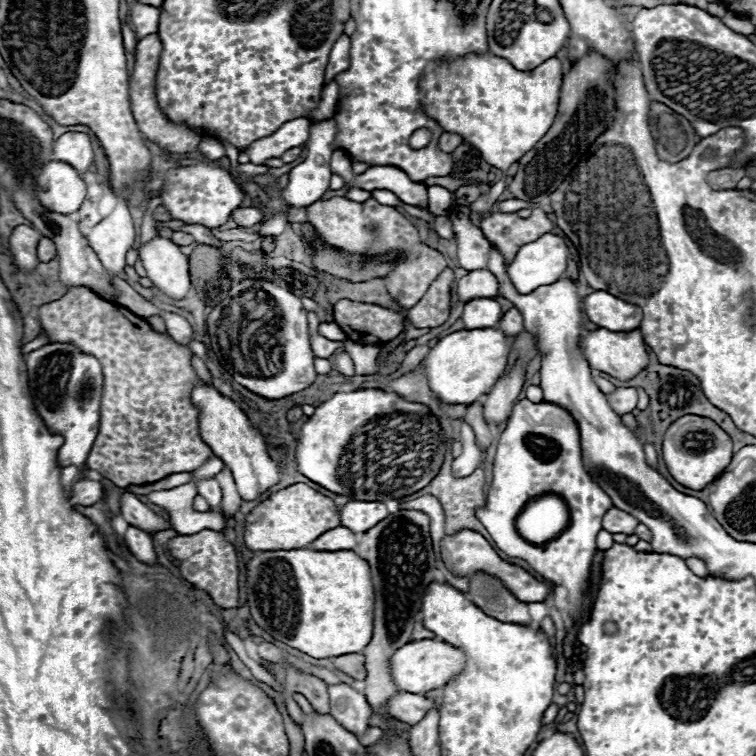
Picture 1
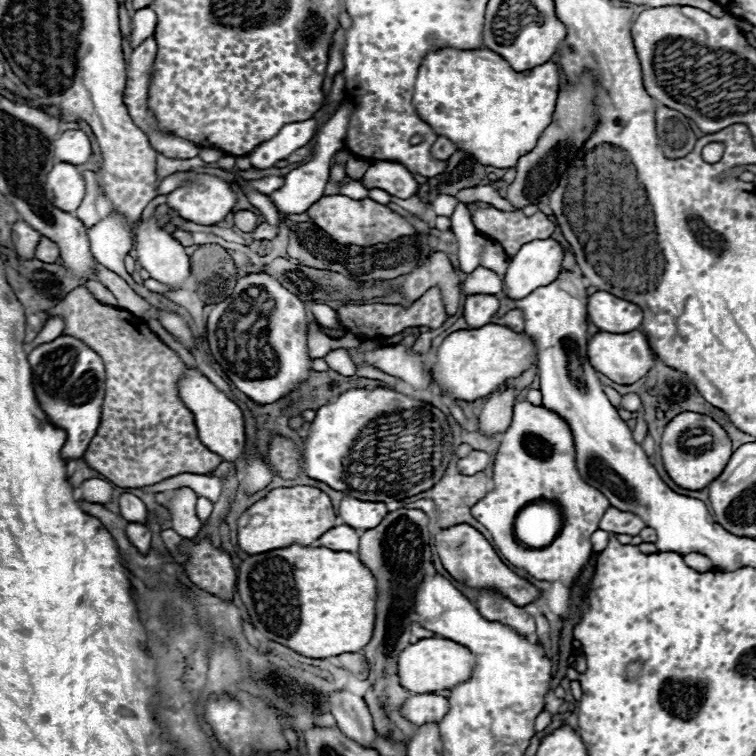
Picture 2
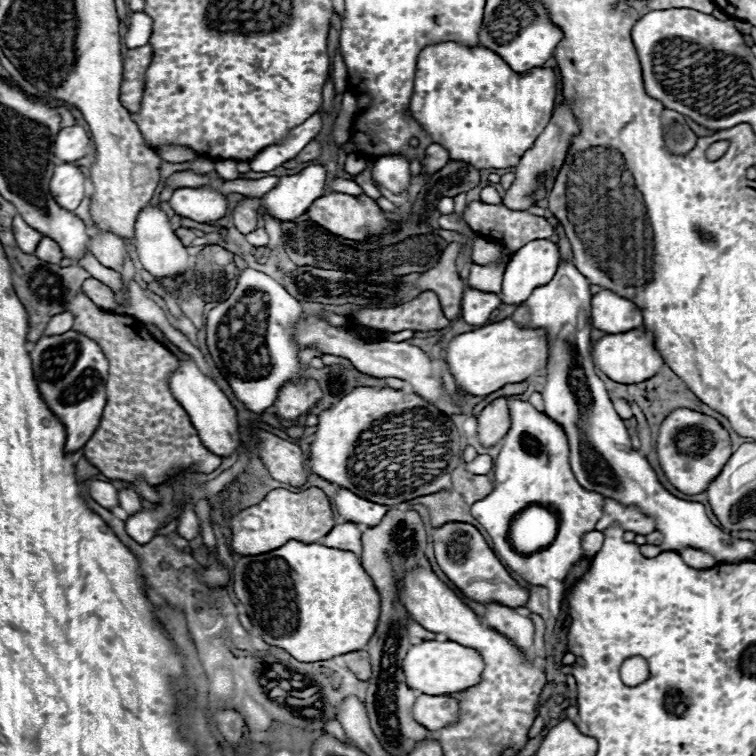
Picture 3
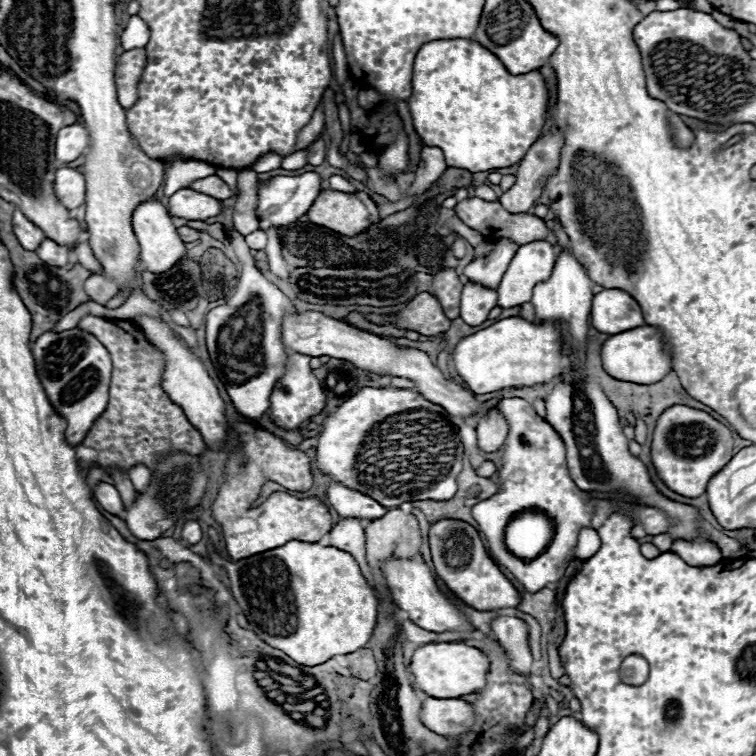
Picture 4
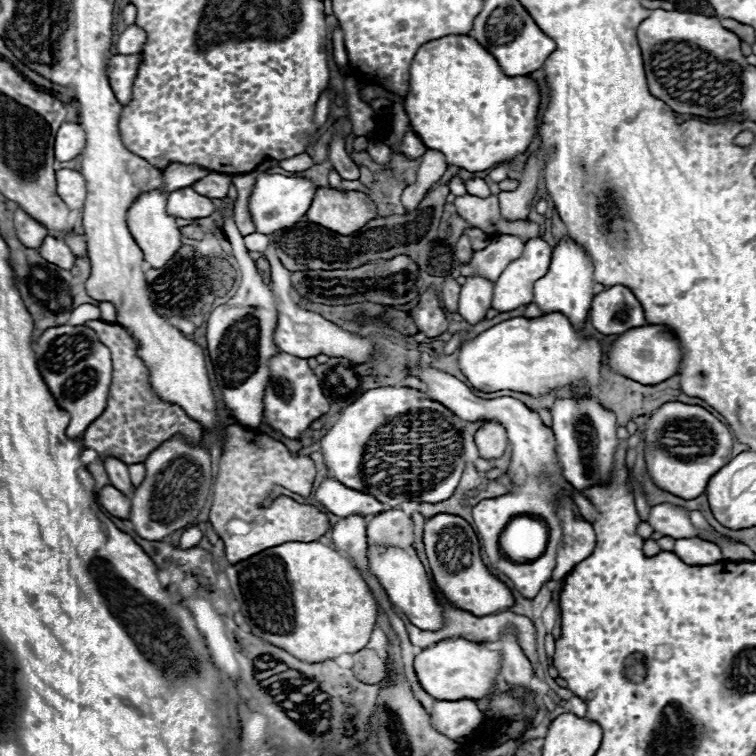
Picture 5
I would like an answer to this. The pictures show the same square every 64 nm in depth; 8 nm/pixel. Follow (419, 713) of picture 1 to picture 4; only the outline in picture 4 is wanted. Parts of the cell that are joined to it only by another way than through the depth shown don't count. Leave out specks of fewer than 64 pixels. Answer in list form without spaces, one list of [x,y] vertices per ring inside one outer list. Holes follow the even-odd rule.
[[[426,698],[420,716],[440,736],[466,734],[474,726],[474,710],[460,698]]]

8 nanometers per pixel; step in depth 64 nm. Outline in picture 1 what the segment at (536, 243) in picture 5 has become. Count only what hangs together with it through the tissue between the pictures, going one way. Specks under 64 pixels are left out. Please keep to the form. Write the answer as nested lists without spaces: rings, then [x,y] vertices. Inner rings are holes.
[[[544,234],[518,250],[508,266],[510,282],[518,294],[528,294],[538,286],[554,284],[564,276],[568,254],[570,250],[560,236]]]

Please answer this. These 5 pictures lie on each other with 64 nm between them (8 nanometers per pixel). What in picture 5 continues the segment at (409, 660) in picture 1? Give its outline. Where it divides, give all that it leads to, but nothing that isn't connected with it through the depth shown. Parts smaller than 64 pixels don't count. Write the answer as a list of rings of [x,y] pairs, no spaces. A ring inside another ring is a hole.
[[[466,638],[440,640],[414,658],[414,670],[422,688],[436,700],[480,700],[492,694],[502,670],[502,654],[482,642]]]

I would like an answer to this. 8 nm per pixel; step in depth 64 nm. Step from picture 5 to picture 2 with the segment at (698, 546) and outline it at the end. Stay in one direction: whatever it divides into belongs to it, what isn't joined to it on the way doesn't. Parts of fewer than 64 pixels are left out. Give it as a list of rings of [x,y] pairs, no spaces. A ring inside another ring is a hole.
[[[690,552],[690,554],[686,554],[686,556],[684,556],[684,562],[686,562],[690,568],[698,570],[698,572],[708,572],[708,570],[714,568],[712,562],[710,562],[704,554],[698,554],[698,552]]]

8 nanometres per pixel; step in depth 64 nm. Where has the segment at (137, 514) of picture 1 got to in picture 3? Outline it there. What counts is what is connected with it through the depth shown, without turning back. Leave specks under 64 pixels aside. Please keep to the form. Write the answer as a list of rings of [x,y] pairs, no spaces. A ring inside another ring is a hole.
[[[124,486],[120,492],[118,492],[118,498],[120,498],[120,506],[126,510],[126,514],[134,514],[142,508],[142,502],[140,502],[140,496],[130,488],[130,486]]]

